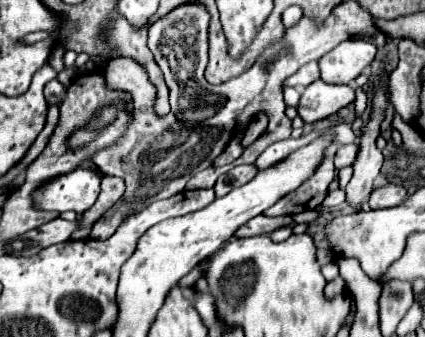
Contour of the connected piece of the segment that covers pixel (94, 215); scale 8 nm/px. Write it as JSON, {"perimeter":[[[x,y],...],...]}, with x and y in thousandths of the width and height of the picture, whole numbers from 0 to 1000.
{"perimeter":[[[242,522],[242,540],[238,540],[238,576],[228,588],[228,599],[219,605],[214,623],[195,629],[191,647],[200,647],[195,671],[172,694],[172,706],[205,706],[209,700],[209,682],[214,682],[214,665],[252,623],[261,617],[261,605],[271,605],[271,593],[280,593],[289,582],[289,564],[294,564],[294,546],[280,534],[280,528],[256,528],[256,522]]]}

